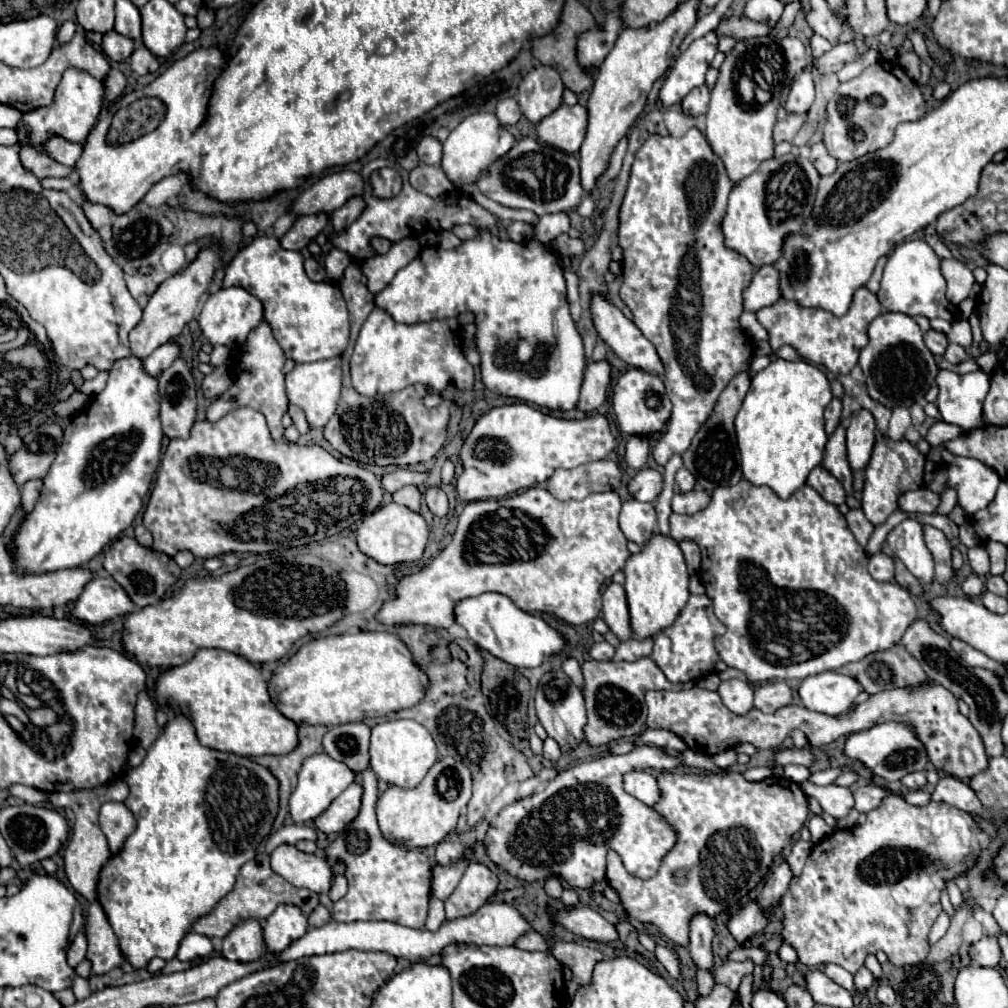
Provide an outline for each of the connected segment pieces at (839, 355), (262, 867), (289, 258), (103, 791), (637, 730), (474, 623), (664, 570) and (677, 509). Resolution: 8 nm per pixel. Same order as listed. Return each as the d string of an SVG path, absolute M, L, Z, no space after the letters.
M863 287L855 293L851 309L843 317L833 317L823 309L805 309L801 305L795 305L795 301L779 299L769 307L759 309L757 319L769 331L769 345L773 353L779 351L783 345L791 345L799 351L801 357L817 365L825 365L829 371L839 375L839 373L849 373L857 365L859 349L867 345L867 325L879 313L881 313L881 305L877 301L877 295L869 293Z
M259 853L255 859L251 859L249 863L245 863L237 875L237 883L235 889L231 893L227 893L221 903L203 919L199 919L193 929L199 935L205 935L209 939L217 937L223 939L227 937L227 933L231 933L233 927L237 927L241 921L245 919L257 919L263 921L267 919L279 905L297 905L305 915L311 915L317 907L319 907L319 895L311 893L309 889L297 889L293 885L287 885L287 881L283 881L283 877L279 877L271 867L269 867L269 855Z
M257 237L253 239L245 249L241 249L233 261L229 263L223 279L223 287L243 287L251 295L255 295L263 303L263 315L265 321L271 325L273 335L281 349L285 351L285 357L295 363L313 363L313 361L325 361L331 357L339 357L349 341L349 317L347 307L343 301L343 295L339 293L339 287L335 283L323 281L315 283L311 281L303 271L303 255L297 251L285 251L279 245L279 239L275 237Z
M117 783L117 785L105 785L99 789L87 789L87 791L55 792L49 795L49 802L57 808L69 807L75 813L75 825L72 827L71 839L63 851L63 863L65 863L65 873L71 883L71 887L83 895L89 903L97 899L97 875L103 863L111 857L111 851L107 847L107 839L97 823L97 813L103 801L123 801L127 797L127 785Z
M649 657L627 663L627 661L585 661L581 665L583 671L583 697L587 707L587 725L583 727L583 741L591 747L609 745L621 737L637 737L645 731L647 719L647 703L645 691L647 689L681 690L690 689L695 685L693 681L681 684L669 683L663 677L663 671L651 661Z
M487 591L477 597L457 601L453 613L455 623L459 623L469 633L469 639L477 647L489 651L491 655L513 667L527 667L527 669L537 667L543 663L545 655L559 653L565 645L565 639L553 627L549 627L541 617L521 611L507 595L495 591Z
M653 535L641 553L631 555L625 569L623 569L627 581L627 605L629 605L629 617L631 617L631 631L633 639L643 641L649 637L655 637L659 631L671 627L681 613L683 605L689 599L689 575L683 561L683 553L675 539L665 535Z
M703 489L673 495L673 513L697 513L709 501L709 493Z

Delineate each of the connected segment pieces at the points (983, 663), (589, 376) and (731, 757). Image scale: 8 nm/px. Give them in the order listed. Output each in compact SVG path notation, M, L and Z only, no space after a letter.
M953 637L953 639L949 639L949 643L951 643L951 647L953 647L969 665L973 665L973 667L983 667L983 669L989 669L989 671L999 671L999 669L1001 669L1001 663L999 663L999 661L995 661L995 659L987 657L985 653L973 649L973 647L967 645L965 641Z
M605 361L589 363L587 371L585 371L585 379L583 379L583 387L581 387L581 397L579 397L577 409L583 411L583 413L597 411L607 399L609 381L611 381L609 363L605 363Z
M727 749L727 751L723 751L723 753L719 753L719 755L715 755L713 757L713 761L719 765L719 767L723 767L723 769L729 769L733 763L735 763L735 751L733 749Z

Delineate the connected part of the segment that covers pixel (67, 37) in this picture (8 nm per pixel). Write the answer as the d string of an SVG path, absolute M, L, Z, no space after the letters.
M65 21L65 23L59 27L59 33L57 33L57 37L61 37L59 45L69 43L69 41L73 39L73 35L75 35L75 23L73 23L73 21Z

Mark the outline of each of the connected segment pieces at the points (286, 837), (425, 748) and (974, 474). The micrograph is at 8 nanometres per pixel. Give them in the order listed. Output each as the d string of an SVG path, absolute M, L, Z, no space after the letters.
M287 825L287 827L281 827L279 831L275 831L273 835L269 835L265 839L265 853L271 853L277 845L283 845L283 843L295 845L299 839L315 841L317 839L317 831L313 827L309 827L309 825Z
M393 719L375 725L371 729L369 755L371 755L371 769L375 771L377 779L401 789L413 789L415 785L419 785L427 775L427 771L439 759L433 737L429 735L427 729L423 729L423 725L419 725L413 719Z
M931 447L929 455L927 455L927 463L925 463L925 485L929 489L935 489L935 493L941 493L945 485L951 485L957 489L957 501L959 505L967 511L967 513L975 513L983 507L987 507L997 491L1001 477L997 475L995 469L987 467L985 463L977 461L977 459L969 459L969 457L957 457L951 455L945 447Z

